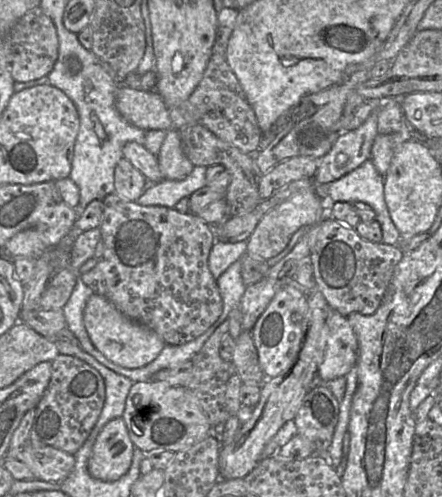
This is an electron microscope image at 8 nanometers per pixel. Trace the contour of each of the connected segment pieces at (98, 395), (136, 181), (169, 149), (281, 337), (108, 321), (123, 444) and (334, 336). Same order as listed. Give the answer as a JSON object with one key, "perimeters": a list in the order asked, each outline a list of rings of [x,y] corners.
{"perimeters":[[[[68,355],[51,361],[51,377],[35,408],[29,440],[33,445],[52,446],[74,455],[95,426],[105,401],[105,384],[100,373],[86,362]]],[[[122,157],[115,167],[115,193],[125,200],[137,202],[145,189],[151,184],[145,176],[136,169],[125,157]]],[[[175,129],[166,131],[156,156],[163,180],[183,180],[193,170],[194,165],[183,153],[181,139]]],[[[295,282],[281,287],[250,332],[266,379],[284,374],[294,364],[308,329],[310,313],[307,297],[299,286]]],[[[95,293],[86,302],[83,323],[95,348],[109,361],[124,368],[136,369],[147,365],[166,345],[156,332],[128,318],[110,301]]],[[[121,417],[108,421],[92,447],[89,474],[102,481],[115,481],[129,469],[134,445]]],[[[333,309],[330,310],[324,324],[324,344],[324,356],[318,366],[317,376],[323,383],[345,377],[357,364],[357,339],[347,317]]]]}

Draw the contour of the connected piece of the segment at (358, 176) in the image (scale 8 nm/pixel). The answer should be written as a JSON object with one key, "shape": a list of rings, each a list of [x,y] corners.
{"shape":[[[371,160],[341,178],[328,183],[327,207],[336,202],[363,202],[376,214],[382,231],[382,243],[397,246],[400,233],[393,223],[384,198],[384,177]]]}

